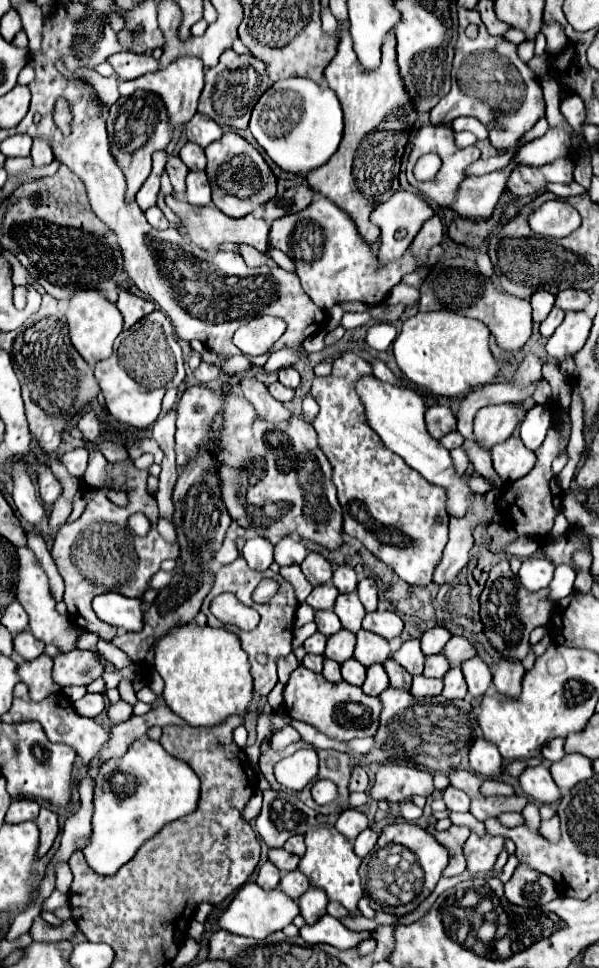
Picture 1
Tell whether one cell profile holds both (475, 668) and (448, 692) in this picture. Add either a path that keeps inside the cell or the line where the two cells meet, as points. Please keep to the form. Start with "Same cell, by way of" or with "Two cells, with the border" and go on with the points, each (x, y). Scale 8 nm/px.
Two cells, with the border (460, 666), (468, 686), (468, 694), (466, 699)

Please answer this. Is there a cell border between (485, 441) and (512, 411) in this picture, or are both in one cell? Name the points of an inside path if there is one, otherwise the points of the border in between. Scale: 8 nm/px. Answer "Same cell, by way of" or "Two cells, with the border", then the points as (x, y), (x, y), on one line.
Same cell, by way of (497, 418)

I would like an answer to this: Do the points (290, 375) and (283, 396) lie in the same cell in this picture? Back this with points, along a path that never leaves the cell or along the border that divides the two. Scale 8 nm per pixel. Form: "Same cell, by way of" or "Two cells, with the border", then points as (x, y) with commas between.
Two cells, with the border (276, 379), (279, 382), (281, 382), (281, 384), (287, 386), (287, 388), (295, 389)

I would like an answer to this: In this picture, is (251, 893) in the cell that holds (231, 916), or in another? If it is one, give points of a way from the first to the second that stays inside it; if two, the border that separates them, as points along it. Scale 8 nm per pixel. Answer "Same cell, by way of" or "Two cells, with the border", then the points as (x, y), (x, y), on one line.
Same cell, by way of (243, 905)

